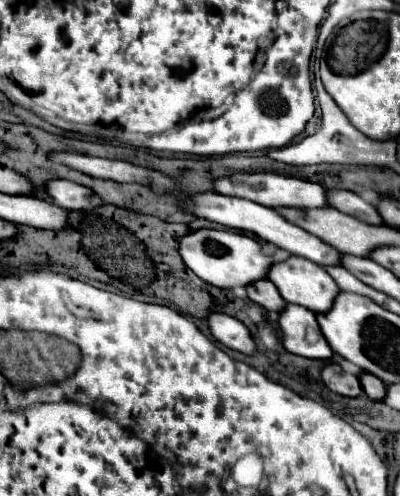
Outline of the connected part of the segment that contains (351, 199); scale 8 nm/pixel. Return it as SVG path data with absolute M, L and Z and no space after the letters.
M335 189L335 191L327 191L327 201L333 209L343 211L347 215L357 217L359 221L365 221L369 225L381 225L383 219L379 217L379 213L375 211L375 207L367 201L363 201L359 195L355 195L353 191L343 191L343 189Z

